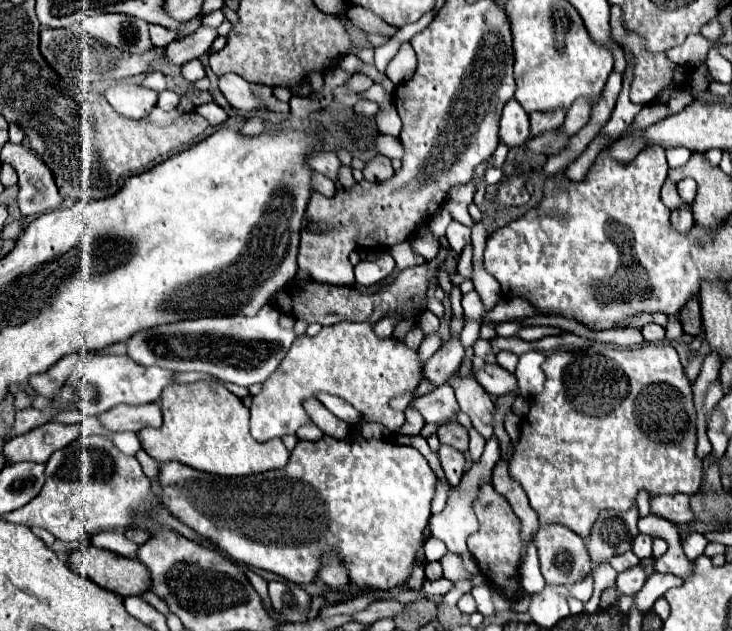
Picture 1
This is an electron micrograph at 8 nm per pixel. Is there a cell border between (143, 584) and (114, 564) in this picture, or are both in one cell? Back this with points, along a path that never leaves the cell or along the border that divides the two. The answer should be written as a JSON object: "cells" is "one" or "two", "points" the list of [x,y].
{"cells":"one","points":[[128,574]]}

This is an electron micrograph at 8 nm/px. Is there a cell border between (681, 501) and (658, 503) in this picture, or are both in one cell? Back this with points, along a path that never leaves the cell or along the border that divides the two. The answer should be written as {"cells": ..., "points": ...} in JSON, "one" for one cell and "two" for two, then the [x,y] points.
{"cells":"one","points":[[681,508],[664,499]]}

